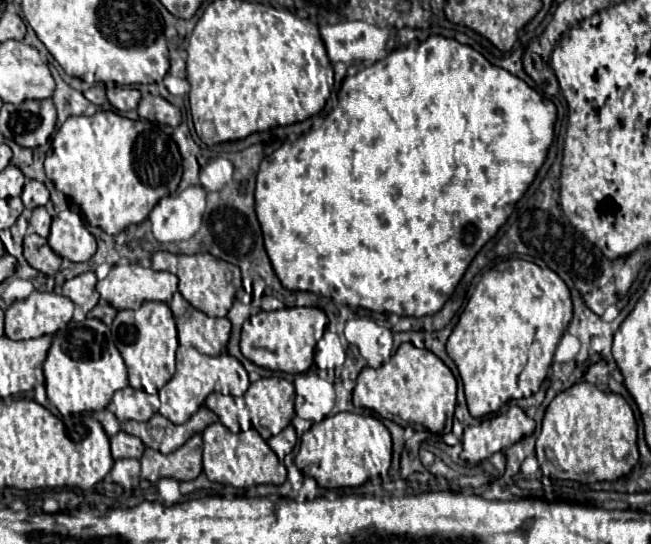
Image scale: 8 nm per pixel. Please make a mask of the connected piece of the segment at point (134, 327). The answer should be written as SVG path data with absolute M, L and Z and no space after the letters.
M145 301L137 311L119 311L111 325L113 343L125 359L129 371L129 385L155 395L176 371L177 327L169 305Z

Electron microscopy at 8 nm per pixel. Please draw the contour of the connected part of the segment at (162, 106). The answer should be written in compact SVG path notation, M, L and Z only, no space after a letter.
M143 93L137 113L140 118L171 127L177 127L181 123L179 109L163 97L153 96L151 93Z

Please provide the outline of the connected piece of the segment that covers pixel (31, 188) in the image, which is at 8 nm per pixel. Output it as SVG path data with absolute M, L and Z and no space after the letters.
M31 179L31 181L25 183L21 199L23 199L23 205L27 209L35 209L35 207L41 207L41 205L49 203L49 191L41 181Z

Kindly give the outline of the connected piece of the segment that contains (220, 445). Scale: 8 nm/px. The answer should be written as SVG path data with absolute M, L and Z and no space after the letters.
M213 423L203 431L203 473L207 475L209 481L233 485L239 489L255 487L261 483L281 485L287 479L287 469L279 463L277 455L255 429L233 435L221 423Z

